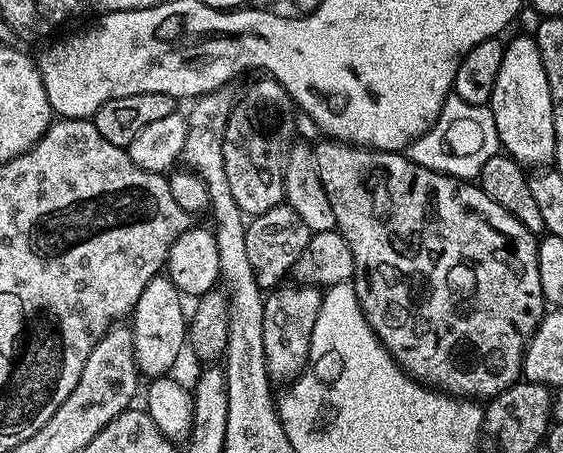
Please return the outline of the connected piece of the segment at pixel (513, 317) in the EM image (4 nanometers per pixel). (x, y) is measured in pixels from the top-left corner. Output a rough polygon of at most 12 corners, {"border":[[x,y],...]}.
{"border":[[316,142],[369,325],[455,397],[520,382],[539,244],[474,182]]}

